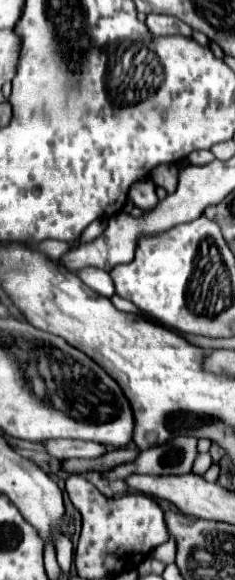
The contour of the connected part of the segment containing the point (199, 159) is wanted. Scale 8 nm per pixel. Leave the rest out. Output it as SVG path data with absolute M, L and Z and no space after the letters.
M193 151L187 161L191 165L205 165L205 163L211 163L213 161L213 153L211 151Z

